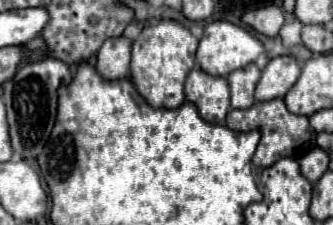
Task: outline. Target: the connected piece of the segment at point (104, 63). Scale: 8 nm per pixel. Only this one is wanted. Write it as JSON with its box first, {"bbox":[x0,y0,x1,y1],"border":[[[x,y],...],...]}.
{"bbox":[96,36,130,82],"border":[[[124,36],[116,40],[106,40],[100,52],[96,54],[96,70],[108,82],[126,78],[128,66],[130,66],[130,40]]]}

